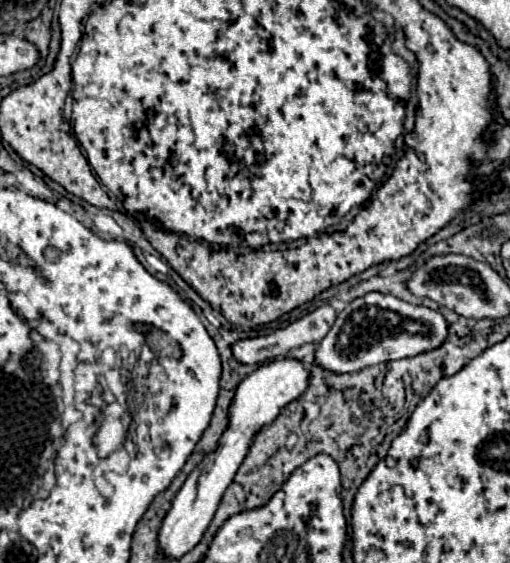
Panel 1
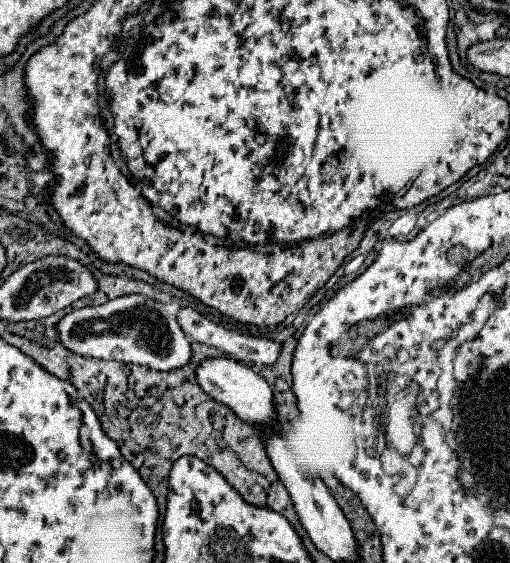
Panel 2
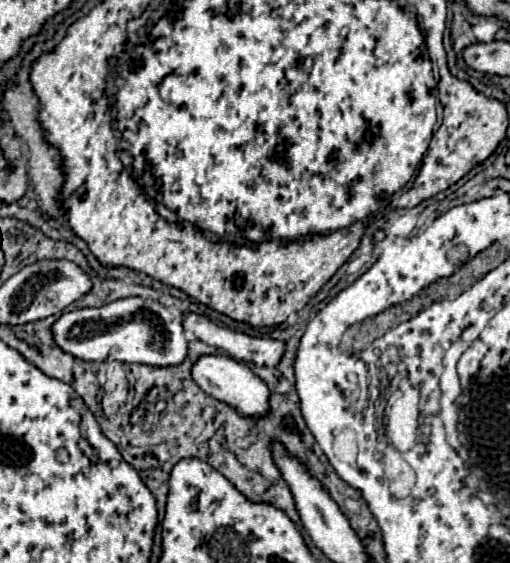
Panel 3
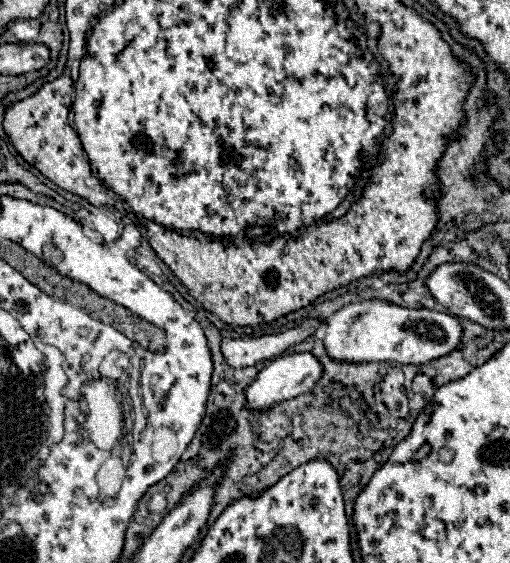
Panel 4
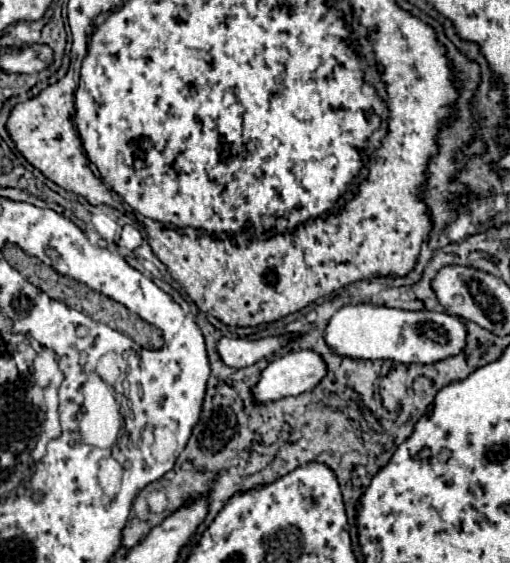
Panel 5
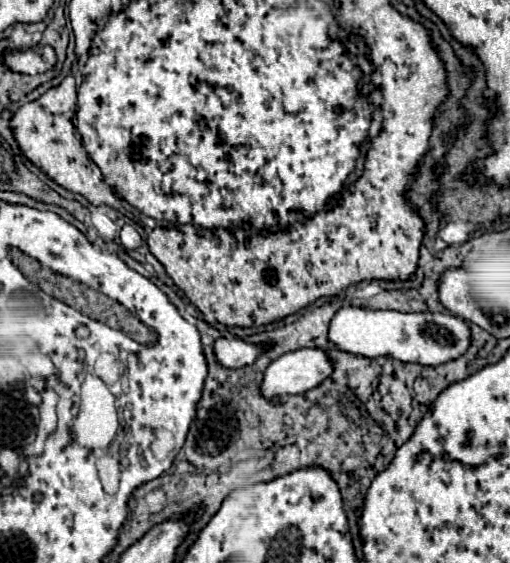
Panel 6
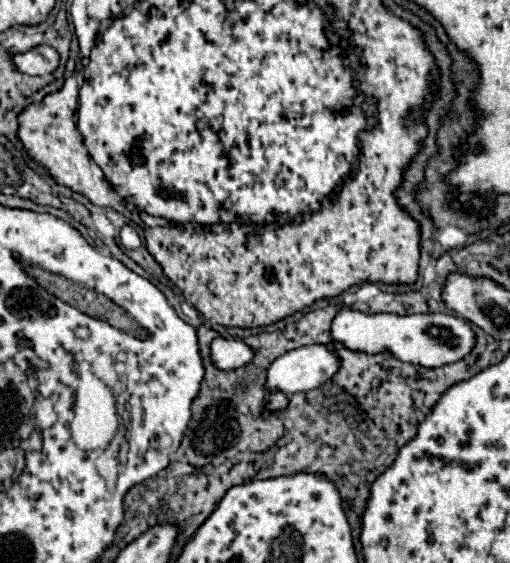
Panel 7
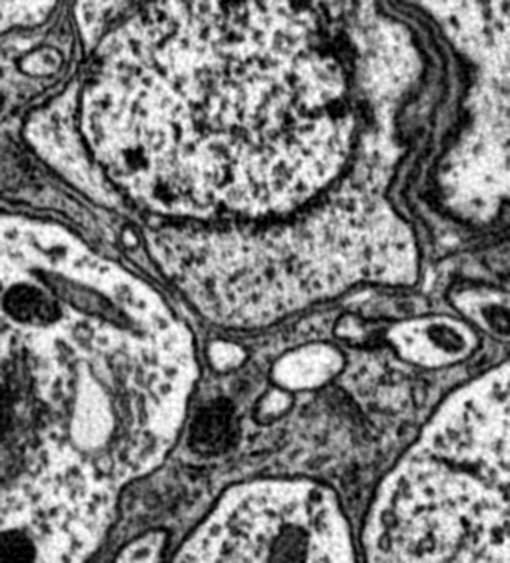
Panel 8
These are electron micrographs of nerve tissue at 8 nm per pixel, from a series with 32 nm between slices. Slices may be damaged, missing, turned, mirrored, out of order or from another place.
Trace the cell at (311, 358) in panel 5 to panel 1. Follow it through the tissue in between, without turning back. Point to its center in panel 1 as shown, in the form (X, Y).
(261, 397)

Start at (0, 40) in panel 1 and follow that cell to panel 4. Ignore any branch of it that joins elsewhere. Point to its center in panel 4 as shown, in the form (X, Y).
(8, 59)

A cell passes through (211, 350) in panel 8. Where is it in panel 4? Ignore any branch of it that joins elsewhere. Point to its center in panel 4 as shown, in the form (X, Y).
(242, 352)

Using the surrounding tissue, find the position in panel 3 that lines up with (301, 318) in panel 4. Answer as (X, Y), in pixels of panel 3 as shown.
(208, 318)

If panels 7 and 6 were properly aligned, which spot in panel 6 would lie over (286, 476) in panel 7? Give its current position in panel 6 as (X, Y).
(286, 476)

